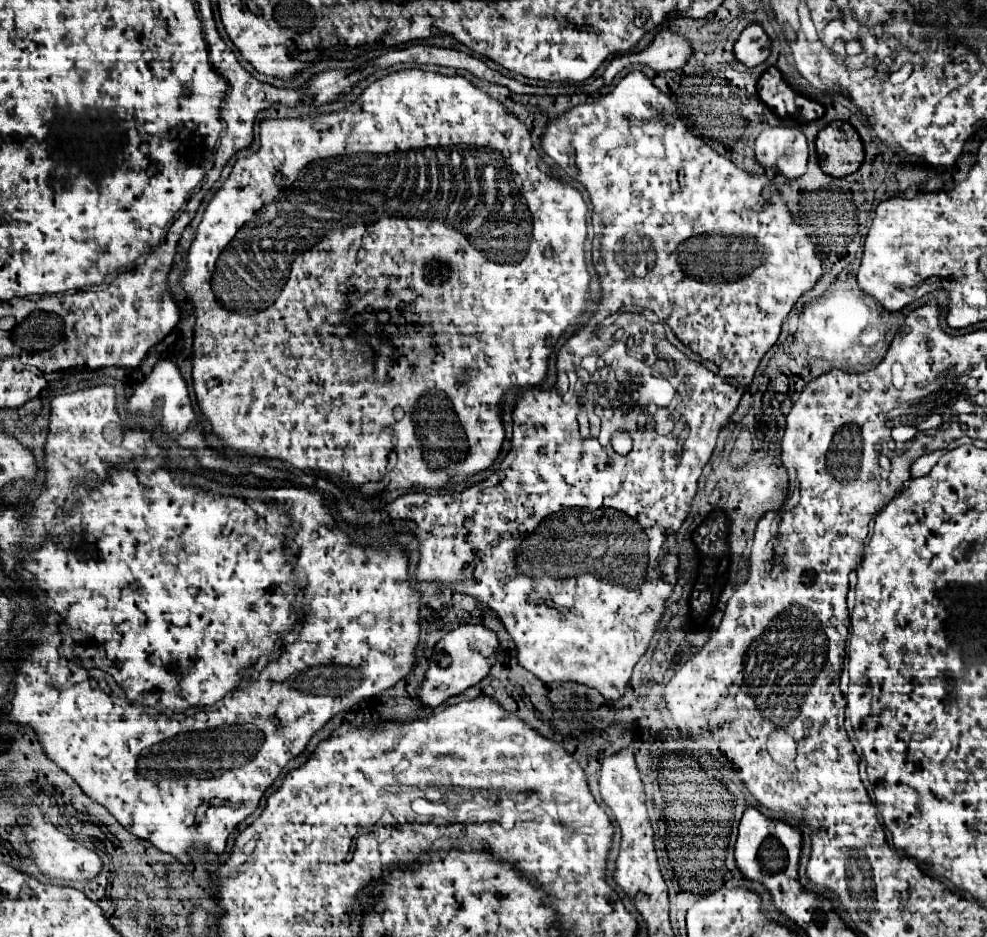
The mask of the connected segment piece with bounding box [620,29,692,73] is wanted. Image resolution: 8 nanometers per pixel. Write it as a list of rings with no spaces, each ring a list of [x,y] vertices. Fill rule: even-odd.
[[[664,29],[654,37],[648,49],[632,55],[622,55],[620,59],[622,59],[622,69],[628,67],[630,63],[640,63],[660,73],[660,71],[682,67],[688,61],[690,53],[692,53],[692,47],[684,37]]]

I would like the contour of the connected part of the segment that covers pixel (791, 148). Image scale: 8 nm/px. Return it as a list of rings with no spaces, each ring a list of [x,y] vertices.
[[[772,127],[758,135],[756,161],[764,169],[776,169],[786,179],[798,179],[806,173],[808,147],[802,131],[794,127]]]

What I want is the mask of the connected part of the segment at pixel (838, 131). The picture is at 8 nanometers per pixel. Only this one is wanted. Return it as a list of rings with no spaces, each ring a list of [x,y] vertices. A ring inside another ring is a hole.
[[[834,121],[816,137],[816,151],[820,167],[826,175],[846,177],[858,171],[864,149],[856,129],[846,121]]]

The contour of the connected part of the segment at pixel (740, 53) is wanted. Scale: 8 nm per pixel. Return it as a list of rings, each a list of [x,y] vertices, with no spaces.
[[[748,25],[736,45],[734,45],[734,57],[746,65],[746,67],[756,67],[760,65],[766,57],[770,55],[770,39],[764,33],[760,25]]]

